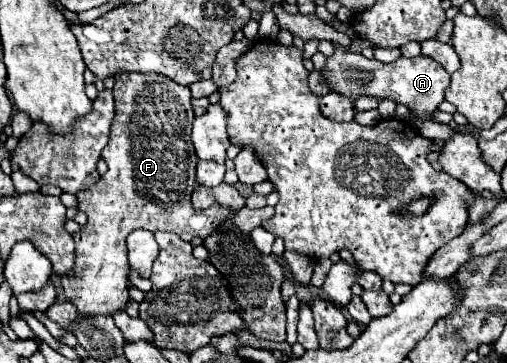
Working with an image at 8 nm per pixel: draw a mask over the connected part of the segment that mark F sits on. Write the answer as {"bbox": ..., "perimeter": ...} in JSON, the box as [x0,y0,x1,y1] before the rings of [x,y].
{"bbox":[61,71,273,315],"perimeter":[[[119,71],[119,75],[115,75],[113,97],[115,97],[115,117],[113,117],[113,123],[111,123],[109,143],[107,143],[107,147],[105,147],[103,153],[101,153],[101,157],[103,157],[103,161],[107,163],[109,169],[107,169],[107,173],[95,183],[95,187],[89,187],[87,191],[79,191],[79,193],[77,193],[79,209],[87,215],[87,223],[85,223],[77,233],[73,233],[73,241],[75,241],[75,267],[73,267],[73,271],[69,271],[67,275],[63,275],[63,279],[61,279],[61,281],[63,281],[65,297],[67,297],[71,303],[77,305],[77,309],[79,309],[81,315],[111,315],[113,311],[125,309],[125,303],[129,301],[129,297],[127,297],[127,271],[129,271],[129,269],[127,269],[127,263],[125,263],[125,239],[127,239],[127,235],[129,235],[133,229],[183,231],[183,239],[185,239],[185,241],[191,241],[193,237],[201,237],[201,239],[207,237],[207,235],[209,235],[217,225],[221,225],[227,217],[233,217],[235,223],[239,225],[239,229],[241,229],[243,233],[247,233],[247,231],[259,227],[263,221],[271,219],[271,215],[273,215],[273,207],[269,207],[269,205],[265,205],[265,207],[261,207],[261,209],[243,207],[243,211],[233,211],[233,215],[231,215],[231,211],[229,211],[227,207],[221,207],[221,205],[209,207],[209,209],[205,209],[205,211],[195,211],[195,209],[191,207],[191,191],[193,191],[193,187],[195,187],[195,165],[197,165],[199,159],[197,159],[197,155],[195,155],[195,151],[193,151],[193,143],[191,143],[191,123],[193,123],[195,115],[193,115],[193,107],[191,107],[191,91],[189,91],[189,87],[183,87],[183,85],[175,83],[175,81],[167,79],[165,75],[155,75],[155,73],[143,75],[143,73]]]}

